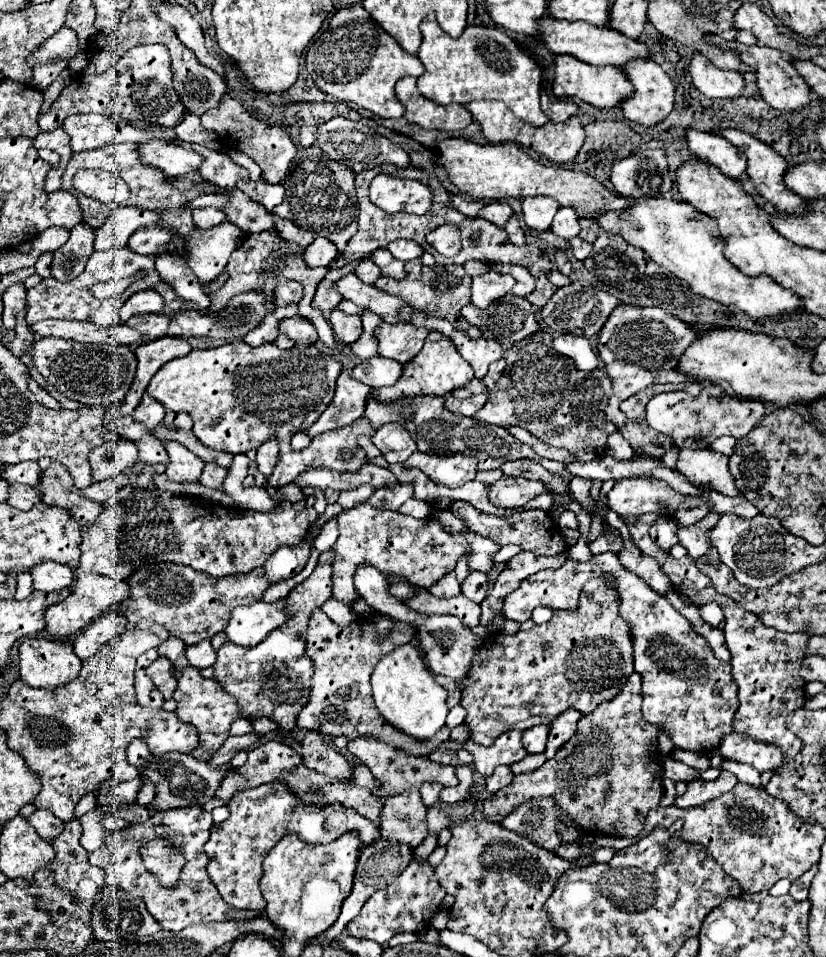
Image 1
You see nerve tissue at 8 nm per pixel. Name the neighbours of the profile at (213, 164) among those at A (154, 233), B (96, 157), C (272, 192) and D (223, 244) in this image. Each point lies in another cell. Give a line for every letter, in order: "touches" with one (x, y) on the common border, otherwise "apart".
A: apart
B: touches (209, 182)
C: touches (241, 179)
D: apart

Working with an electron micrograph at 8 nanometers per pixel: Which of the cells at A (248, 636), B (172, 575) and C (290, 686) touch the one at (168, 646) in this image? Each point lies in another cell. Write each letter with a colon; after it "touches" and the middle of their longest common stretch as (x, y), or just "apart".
A: apart
B: touches (179, 639)
C: touches (230, 694)

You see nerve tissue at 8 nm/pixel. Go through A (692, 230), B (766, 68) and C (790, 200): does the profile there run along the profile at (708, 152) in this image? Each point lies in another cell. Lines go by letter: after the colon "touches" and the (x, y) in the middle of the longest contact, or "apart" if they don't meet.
A: apart
B: apart
C: touches (737, 147)

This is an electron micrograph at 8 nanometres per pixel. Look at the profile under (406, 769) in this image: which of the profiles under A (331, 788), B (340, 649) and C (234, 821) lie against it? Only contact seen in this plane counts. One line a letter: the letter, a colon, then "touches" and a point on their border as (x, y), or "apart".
A: touches (376, 788)
B: touches (387, 743)
C: touches (379, 831)

